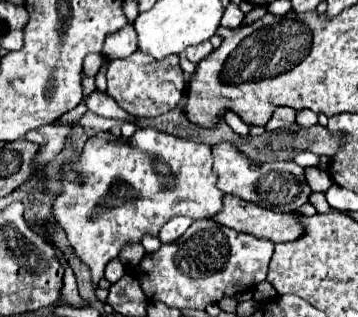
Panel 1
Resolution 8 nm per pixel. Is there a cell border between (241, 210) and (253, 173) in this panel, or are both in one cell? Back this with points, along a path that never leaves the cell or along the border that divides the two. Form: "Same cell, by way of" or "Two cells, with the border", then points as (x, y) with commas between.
Two cells, with the border (225, 195), (233, 194), (239, 196), (248, 202), (272, 209), (274, 212), (290, 213), (299, 211)

